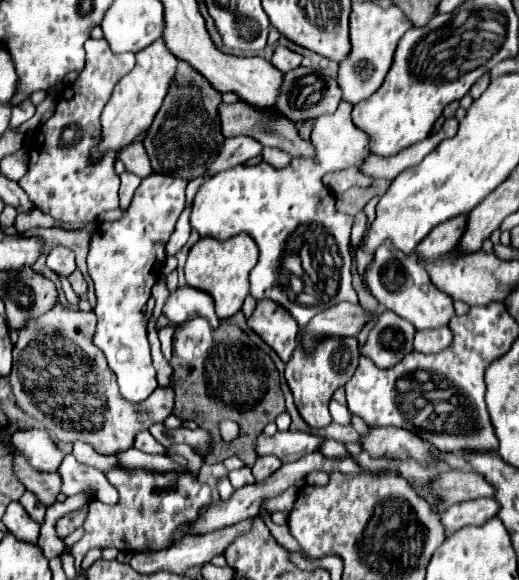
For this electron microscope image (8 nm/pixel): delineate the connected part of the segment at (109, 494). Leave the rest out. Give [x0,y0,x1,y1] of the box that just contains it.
[60,454,118,504]

